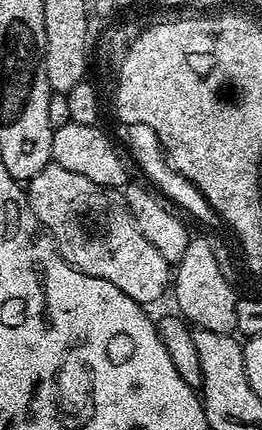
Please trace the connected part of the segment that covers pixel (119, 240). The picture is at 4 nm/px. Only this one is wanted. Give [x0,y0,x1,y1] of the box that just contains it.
[26,161,170,305]

